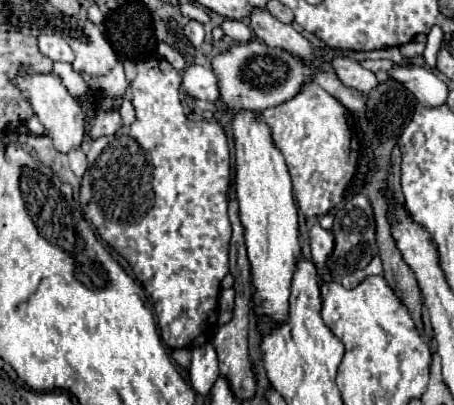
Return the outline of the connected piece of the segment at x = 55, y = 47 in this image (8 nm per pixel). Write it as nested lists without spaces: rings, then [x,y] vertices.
[[[39,35],[39,49],[53,61],[67,61],[67,63],[73,61],[73,51],[57,35]]]

